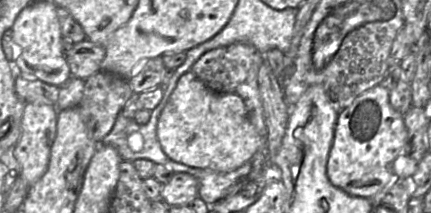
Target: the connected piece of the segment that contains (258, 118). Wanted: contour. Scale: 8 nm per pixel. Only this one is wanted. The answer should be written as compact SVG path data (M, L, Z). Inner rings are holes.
M238 42L205 52L192 65L191 71L211 90L218 93L235 93L240 96L246 106L249 121L265 138L267 128L258 84L258 72L264 62L264 54L254 46Z

